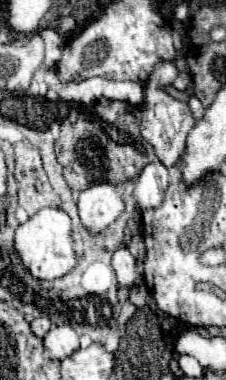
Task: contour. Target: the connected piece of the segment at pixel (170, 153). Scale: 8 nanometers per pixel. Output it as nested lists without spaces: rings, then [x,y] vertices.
[[[159,61],[151,73],[151,77],[145,83],[145,101],[141,105],[143,111],[143,119],[141,119],[141,135],[153,145],[155,155],[159,157],[159,161],[165,167],[173,167],[175,161],[183,155],[185,151],[185,143],[187,143],[187,135],[195,125],[195,117],[189,109],[187,103],[183,101],[175,101],[173,97],[169,97],[163,87],[171,85],[173,79],[179,75],[177,67],[173,61]]]

